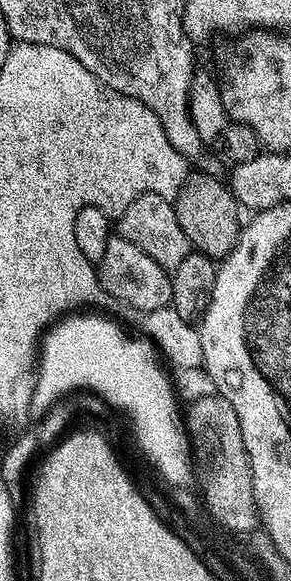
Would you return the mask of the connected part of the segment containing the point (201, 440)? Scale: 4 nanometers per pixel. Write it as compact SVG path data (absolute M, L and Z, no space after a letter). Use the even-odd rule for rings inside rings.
M217 395L191 401L187 409L190 410L184 413L186 432L190 434L192 460L200 478L200 497L205 510L223 530L253 534L259 528L260 518L252 491L248 451L244 451L244 435L240 435L236 411Z

